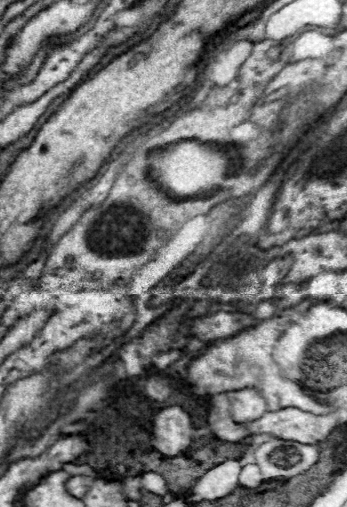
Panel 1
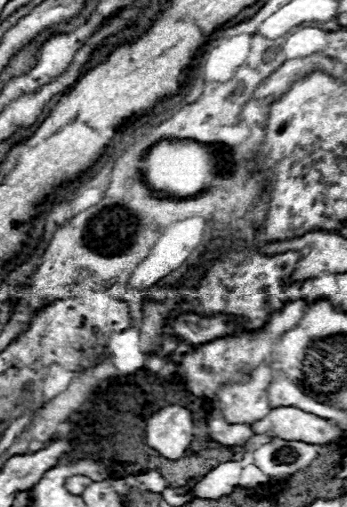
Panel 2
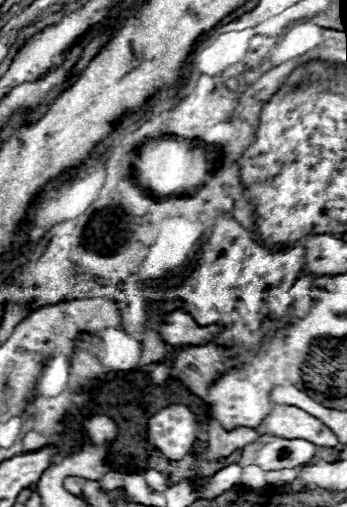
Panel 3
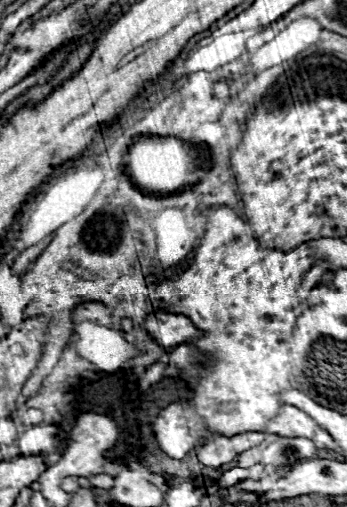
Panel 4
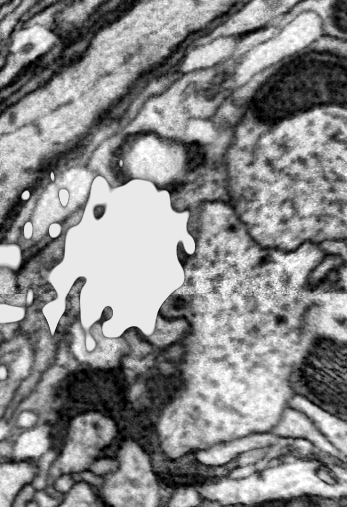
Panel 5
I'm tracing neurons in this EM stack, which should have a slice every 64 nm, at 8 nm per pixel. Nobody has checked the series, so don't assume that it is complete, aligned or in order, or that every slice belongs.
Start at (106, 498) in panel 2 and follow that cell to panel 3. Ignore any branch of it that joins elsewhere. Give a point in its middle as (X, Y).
(95, 495)

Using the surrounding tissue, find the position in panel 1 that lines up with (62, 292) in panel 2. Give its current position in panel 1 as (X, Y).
(62, 292)

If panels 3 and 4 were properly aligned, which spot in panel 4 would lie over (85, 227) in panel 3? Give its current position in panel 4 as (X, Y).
(85, 227)

